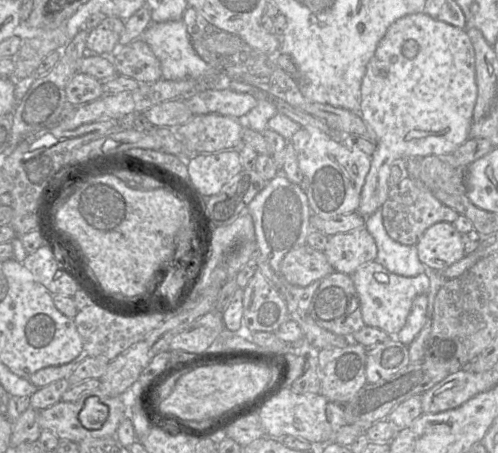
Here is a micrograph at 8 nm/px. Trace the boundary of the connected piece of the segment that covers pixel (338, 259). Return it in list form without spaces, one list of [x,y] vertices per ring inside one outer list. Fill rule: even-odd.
[[[363,227],[329,236],[323,253],[335,272],[352,275],[362,265],[375,261],[378,250],[374,238]]]

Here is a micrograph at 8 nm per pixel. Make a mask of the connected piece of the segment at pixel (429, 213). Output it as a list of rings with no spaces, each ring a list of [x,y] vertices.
[[[409,177],[403,178],[397,186],[390,188],[381,212],[387,234],[403,245],[416,245],[432,225],[439,222],[453,223],[459,217],[458,212],[441,203],[420,180]]]

